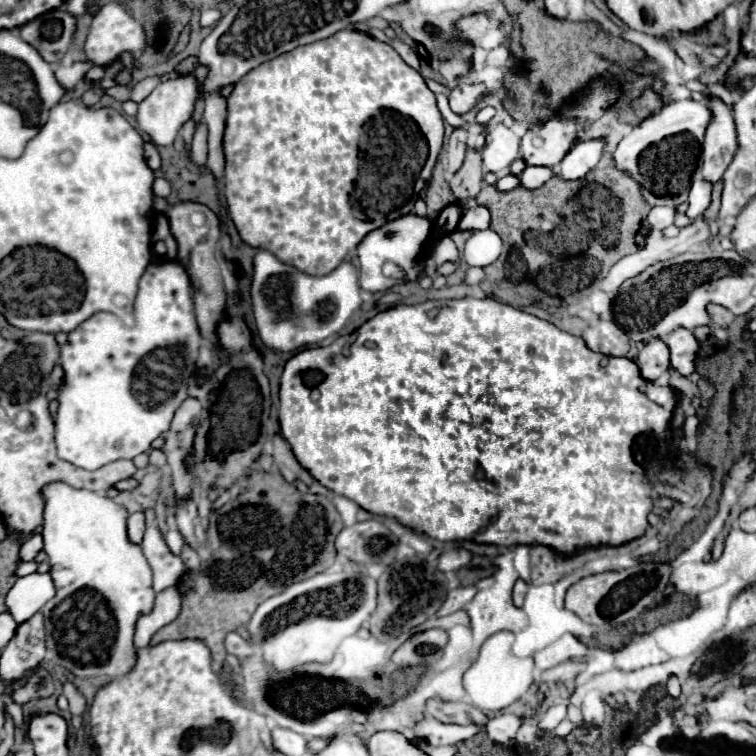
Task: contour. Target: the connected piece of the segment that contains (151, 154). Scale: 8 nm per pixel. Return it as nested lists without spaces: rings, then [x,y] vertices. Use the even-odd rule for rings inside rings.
[[[147,142],[147,144],[145,144],[145,160],[147,160],[147,166],[149,166],[151,170],[157,170],[157,168],[161,166],[159,152],[157,152],[155,144],[151,144],[151,142]]]

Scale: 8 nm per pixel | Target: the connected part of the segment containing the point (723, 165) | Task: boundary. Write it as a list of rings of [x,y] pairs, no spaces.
[[[713,96],[709,100],[709,106],[713,110],[713,122],[709,124],[705,134],[701,178],[715,184],[723,178],[723,172],[727,170],[737,152],[737,130],[727,104]]]

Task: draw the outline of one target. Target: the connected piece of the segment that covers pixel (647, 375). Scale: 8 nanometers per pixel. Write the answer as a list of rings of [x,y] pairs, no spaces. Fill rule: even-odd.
[[[661,340],[647,342],[637,356],[637,364],[641,368],[641,376],[645,380],[655,382],[663,372],[667,372],[671,368],[667,344],[661,342]]]

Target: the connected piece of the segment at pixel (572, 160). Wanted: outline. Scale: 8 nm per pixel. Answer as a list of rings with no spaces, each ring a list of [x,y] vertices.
[[[589,140],[589,142],[575,144],[567,152],[567,156],[559,162],[559,178],[563,180],[583,178],[587,172],[591,172],[597,166],[601,150],[603,150],[601,140]]]

